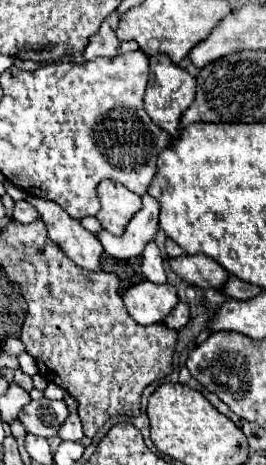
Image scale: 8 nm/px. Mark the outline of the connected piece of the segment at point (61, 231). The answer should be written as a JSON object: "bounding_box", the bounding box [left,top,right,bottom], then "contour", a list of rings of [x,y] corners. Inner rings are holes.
{"bounding_box":[26,195,102,271],"contour":[[[26,195],[26,201],[36,207],[40,221],[46,225],[48,237],[64,251],[68,259],[72,259],[78,267],[88,271],[100,269],[102,243],[94,233],[82,227],[82,223],[70,217],[58,203]]]}

